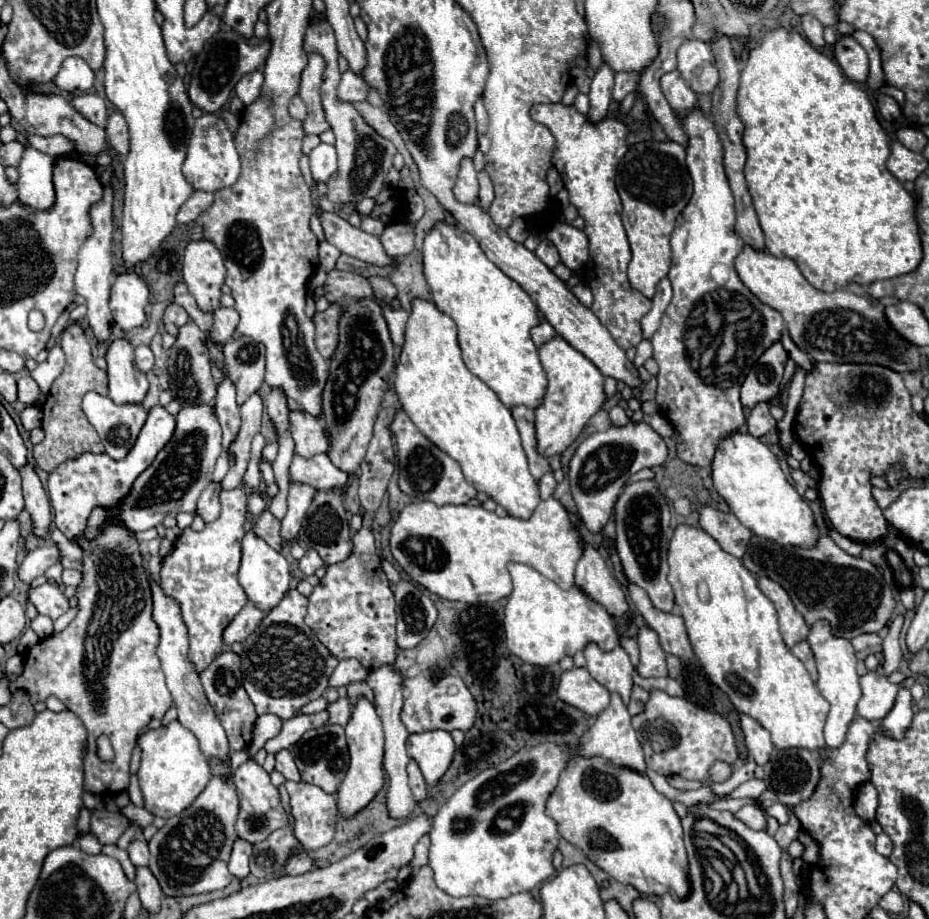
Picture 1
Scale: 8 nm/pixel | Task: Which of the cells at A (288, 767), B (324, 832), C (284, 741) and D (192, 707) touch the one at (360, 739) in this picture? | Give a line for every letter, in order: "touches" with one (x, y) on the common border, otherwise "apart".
A: apart
B: touches (337, 804)
C: apart
D: apart

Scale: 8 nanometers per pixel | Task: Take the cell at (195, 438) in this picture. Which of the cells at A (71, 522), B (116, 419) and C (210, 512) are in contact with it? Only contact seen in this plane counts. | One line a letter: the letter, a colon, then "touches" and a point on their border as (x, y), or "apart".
A: touches (133, 482)
B: apart
C: touches (200, 495)

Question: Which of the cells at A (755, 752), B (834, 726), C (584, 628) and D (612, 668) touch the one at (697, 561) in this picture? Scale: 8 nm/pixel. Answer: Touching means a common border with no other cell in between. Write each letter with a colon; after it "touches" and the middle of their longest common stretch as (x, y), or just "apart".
A: touches (763, 727)
B: touches (827, 712)
C: apart
D: apart

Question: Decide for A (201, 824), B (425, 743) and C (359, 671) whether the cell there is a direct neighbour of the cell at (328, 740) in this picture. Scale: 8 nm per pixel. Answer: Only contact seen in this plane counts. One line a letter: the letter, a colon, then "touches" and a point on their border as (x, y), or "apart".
A: apart
B: apart
C: apart

